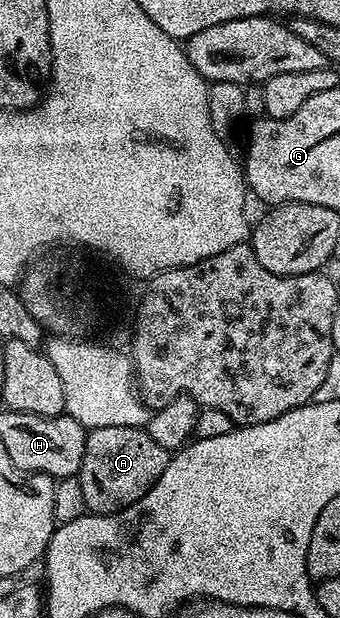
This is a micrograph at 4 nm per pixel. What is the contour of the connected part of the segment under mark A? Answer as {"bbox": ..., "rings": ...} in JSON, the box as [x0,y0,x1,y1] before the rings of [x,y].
{"bbox":[79,426,170,514],"rings":[[[138,426],[88,430],[86,452],[82,456],[79,479],[89,514],[116,514],[142,500],[146,492],[166,472],[170,452],[163,442],[154,440],[147,429]]]}

